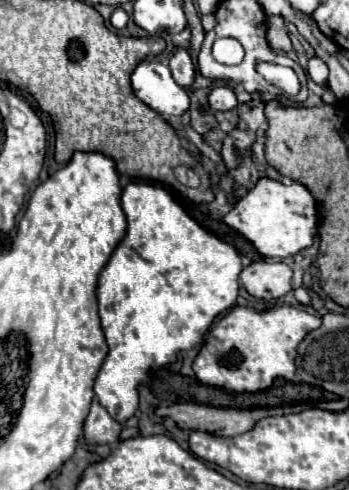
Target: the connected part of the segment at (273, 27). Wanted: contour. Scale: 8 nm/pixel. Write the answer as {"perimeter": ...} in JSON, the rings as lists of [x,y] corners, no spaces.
{"perimeter":[[[269,16],[267,18],[267,42],[271,48],[279,51],[289,52],[292,50],[292,43],[283,30],[283,18],[281,16]]]}

